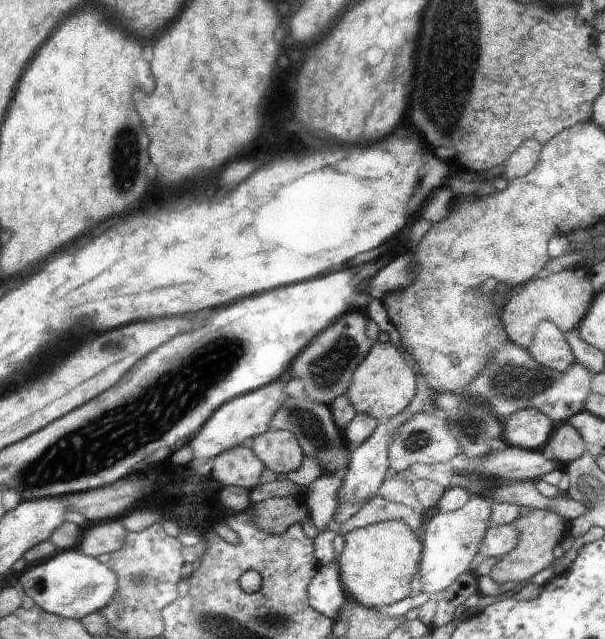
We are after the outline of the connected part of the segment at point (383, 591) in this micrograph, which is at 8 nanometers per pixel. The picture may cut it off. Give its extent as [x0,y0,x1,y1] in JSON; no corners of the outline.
[337,519,424,610]

